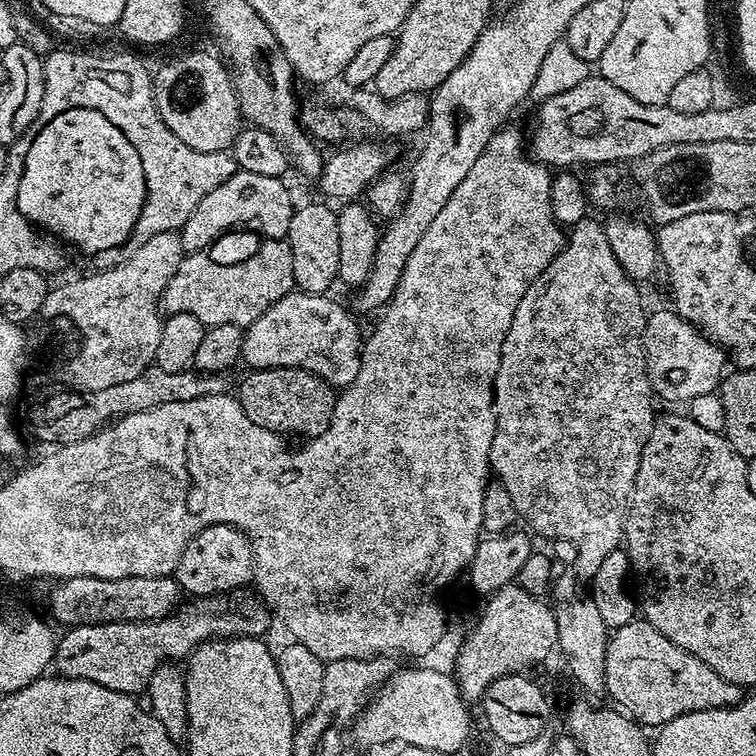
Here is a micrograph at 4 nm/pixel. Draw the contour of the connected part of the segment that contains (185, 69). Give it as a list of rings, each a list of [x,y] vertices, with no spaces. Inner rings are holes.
[[[188,52],[155,69],[152,89],[162,122],[194,150],[227,152],[242,127],[240,103],[225,61],[208,52]]]

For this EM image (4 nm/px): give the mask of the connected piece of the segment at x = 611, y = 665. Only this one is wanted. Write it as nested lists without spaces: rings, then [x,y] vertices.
[[[642,618],[631,620],[626,626],[615,629],[609,635],[603,665],[603,687],[608,688],[609,694],[612,695],[611,703],[623,709],[641,726],[659,726],[694,710],[728,708],[732,704],[740,703],[742,699],[741,685],[726,682],[714,670],[710,670],[710,666],[704,660],[694,658],[694,654],[673,646],[670,638],[666,638],[657,628],[650,626],[650,622]]]

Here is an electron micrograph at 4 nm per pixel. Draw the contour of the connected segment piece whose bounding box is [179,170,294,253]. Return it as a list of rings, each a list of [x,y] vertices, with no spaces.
[[[237,170],[229,180],[222,182],[215,190],[210,190],[202,202],[198,202],[194,214],[186,218],[184,227],[179,229],[180,241],[185,253],[203,252],[221,239],[223,232],[236,228],[239,224],[253,224],[265,237],[273,240],[285,239],[290,230],[290,218],[294,211],[292,196],[285,181],[278,176],[250,174]]]

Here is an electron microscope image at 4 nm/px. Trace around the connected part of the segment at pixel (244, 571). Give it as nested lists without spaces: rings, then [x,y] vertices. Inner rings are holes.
[[[215,524],[203,528],[182,550],[174,573],[180,587],[189,597],[218,596],[243,589],[252,580],[252,547],[236,528]]]

